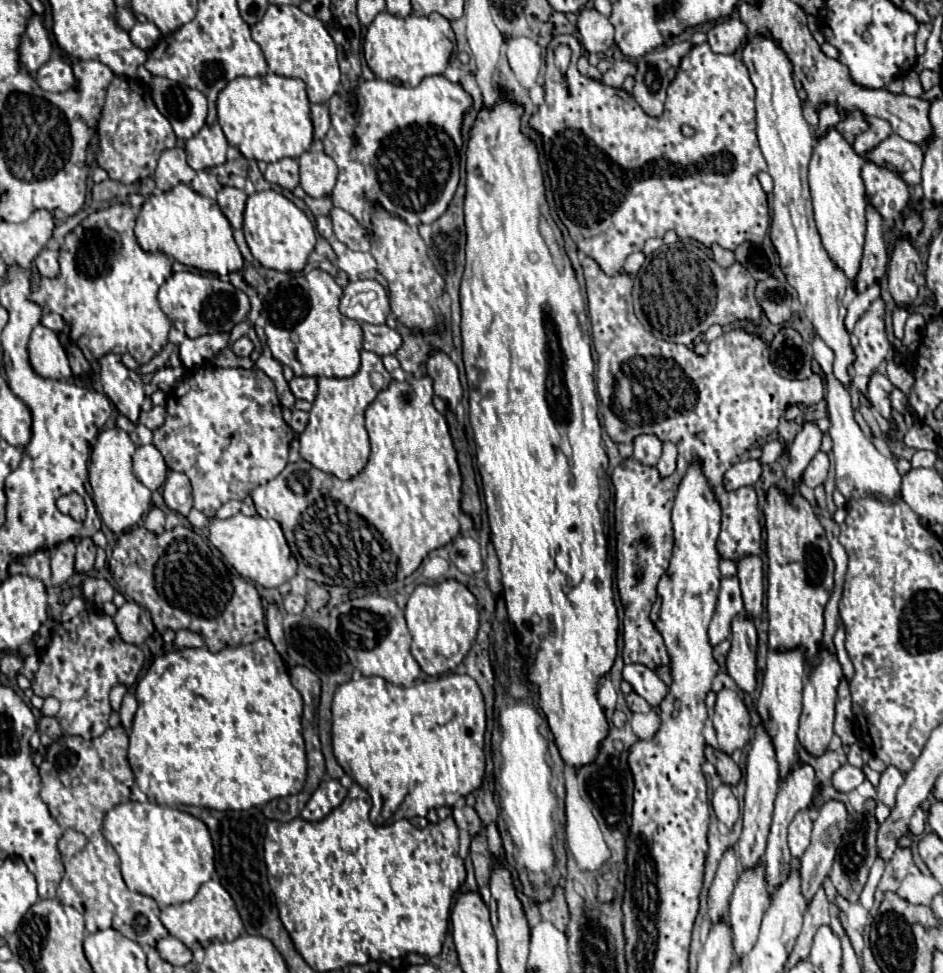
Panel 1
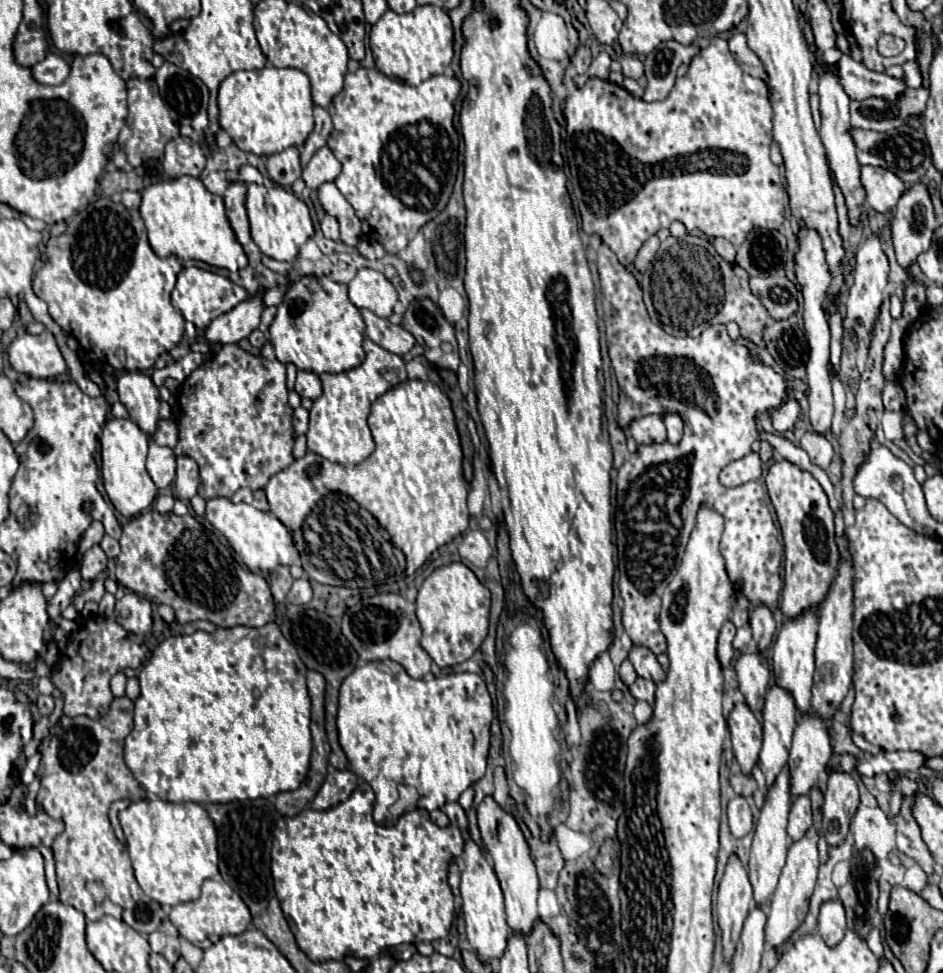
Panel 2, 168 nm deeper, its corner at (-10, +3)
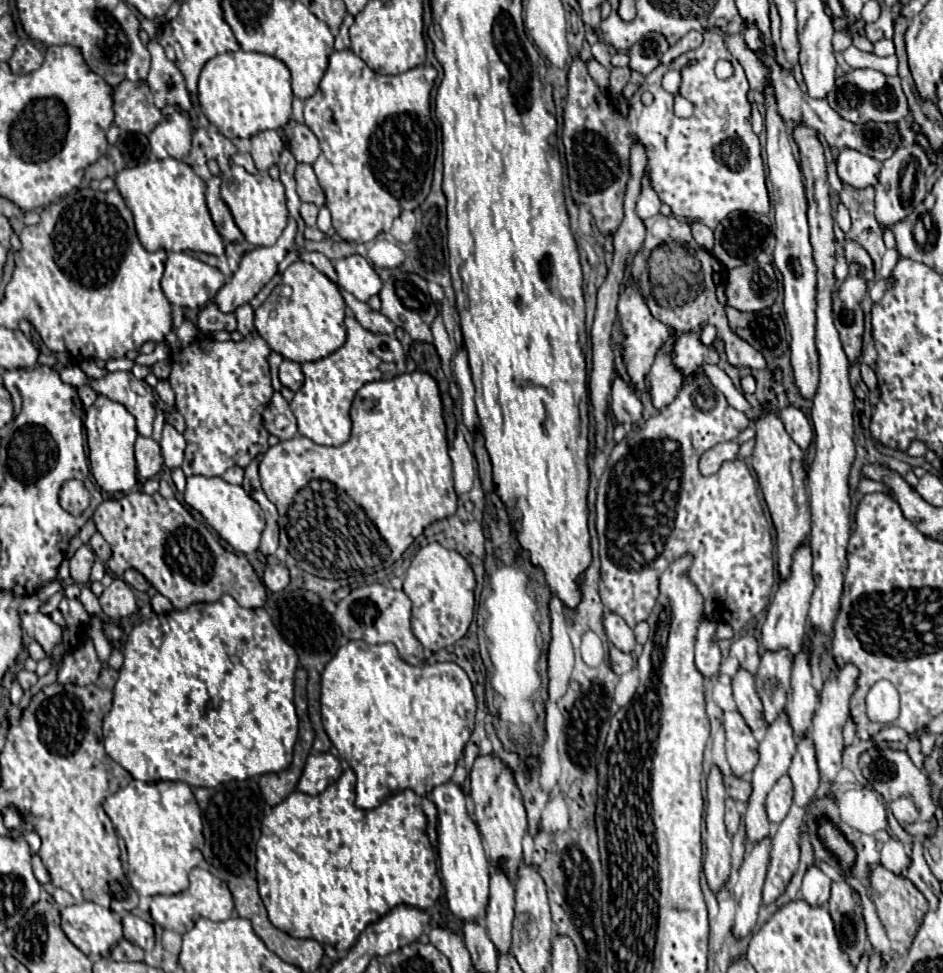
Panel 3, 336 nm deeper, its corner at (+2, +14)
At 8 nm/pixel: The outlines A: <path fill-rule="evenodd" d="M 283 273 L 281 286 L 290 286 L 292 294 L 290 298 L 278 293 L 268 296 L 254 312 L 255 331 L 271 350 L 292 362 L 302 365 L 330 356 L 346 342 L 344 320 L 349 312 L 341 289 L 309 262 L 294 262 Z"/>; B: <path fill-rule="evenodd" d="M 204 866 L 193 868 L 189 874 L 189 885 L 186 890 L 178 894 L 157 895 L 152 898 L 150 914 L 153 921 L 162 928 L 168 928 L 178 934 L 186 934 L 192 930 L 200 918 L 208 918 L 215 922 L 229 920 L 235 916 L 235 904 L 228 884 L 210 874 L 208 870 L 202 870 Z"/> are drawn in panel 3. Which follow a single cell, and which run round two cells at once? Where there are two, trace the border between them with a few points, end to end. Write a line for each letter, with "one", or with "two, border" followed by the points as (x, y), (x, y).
A: one
B: one

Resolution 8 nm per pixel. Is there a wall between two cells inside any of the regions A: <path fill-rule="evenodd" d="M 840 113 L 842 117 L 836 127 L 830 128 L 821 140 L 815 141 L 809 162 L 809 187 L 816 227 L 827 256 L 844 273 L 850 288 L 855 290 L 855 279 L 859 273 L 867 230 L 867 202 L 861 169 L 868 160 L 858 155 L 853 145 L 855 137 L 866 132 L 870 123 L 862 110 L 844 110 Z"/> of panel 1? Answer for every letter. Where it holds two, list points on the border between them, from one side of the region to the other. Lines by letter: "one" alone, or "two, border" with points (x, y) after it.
A: two, border (836, 127), (836, 130), (852, 145)

